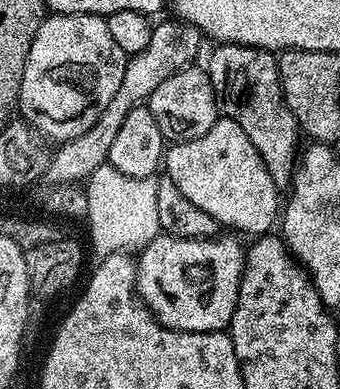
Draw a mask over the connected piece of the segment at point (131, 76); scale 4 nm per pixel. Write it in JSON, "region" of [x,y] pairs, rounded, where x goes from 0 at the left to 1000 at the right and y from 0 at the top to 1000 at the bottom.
{"region":[[[529,51],[509,57],[462,57],[444,82],[444,105],[432,111],[432,123],[421,134],[388,141],[371,157],[362,208],[353,211],[338,247],[326,247],[326,267],[303,278],[291,308],[244,350],[221,350],[221,360],[176,368],[179,386],[153,398],[144,409],[144,427],[126,450],[129,465],[144,478],[171,478],[188,468],[247,470],[279,442],[279,432],[312,424],[321,414],[326,368],[338,362],[338,350],[374,308],[374,288],[400,272],[424,272],[438,260],[444,237],[491,206],[491,195],[515,195],[515,185],[541,180],[550,170],[565,170],[582,157],[579,136],[591,129],[597,90],[571,67]]]}

